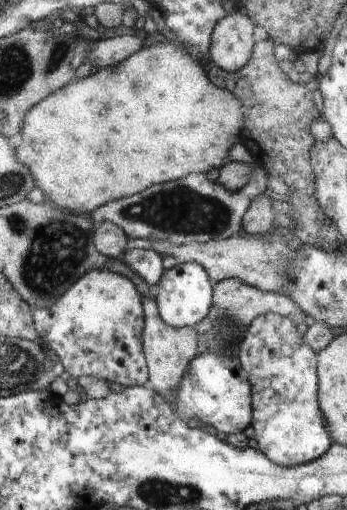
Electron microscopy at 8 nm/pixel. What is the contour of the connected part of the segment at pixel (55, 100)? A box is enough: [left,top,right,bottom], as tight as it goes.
[18,39,245,215]

